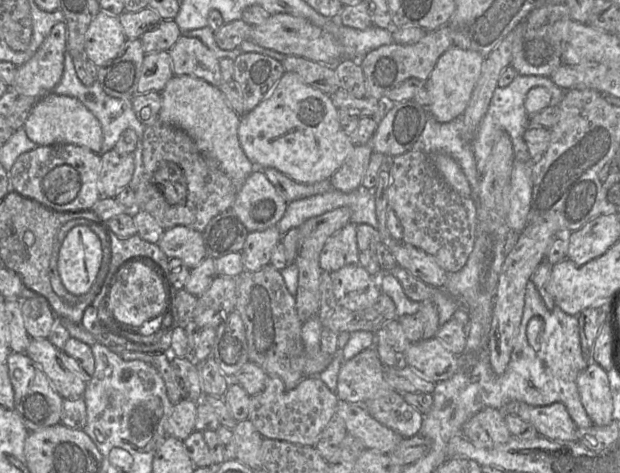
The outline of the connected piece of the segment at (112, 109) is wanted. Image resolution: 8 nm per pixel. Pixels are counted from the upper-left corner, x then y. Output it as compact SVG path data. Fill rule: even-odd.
M66 52L64 62L64 72L60 82L51 91L54 94L64 95L76 98L79 100L100 122L103 143L102 149L99 154L113 150L116 142L118 141L121 133L126 129L132 129L135 131L139 138L142 137L146 125L142 124L136 117L136 114L132 107L130 99L114 98L107 95L102 89L99 82L95 81L91 85L84 85L77 77L76 70L74 68L74 61L72 57Z

